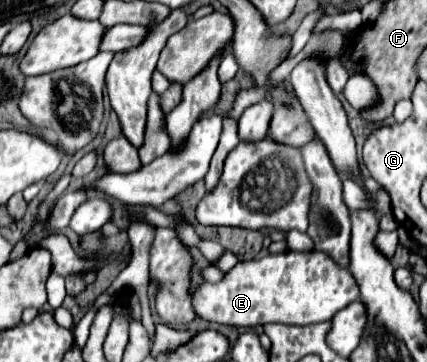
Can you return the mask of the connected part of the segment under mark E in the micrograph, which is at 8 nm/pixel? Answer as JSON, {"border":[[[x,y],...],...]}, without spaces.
{"border":[[[286,250],[270,254],[262,260],[238,262],[218,284],[206,282],[194,292],[194,310],[200,318],[234,324],[234,326],[262,326],[268,322],[280,324],[318,324],[354,302],[360,288],[350,270],[336,264],[326,252],[294,252]]]}

